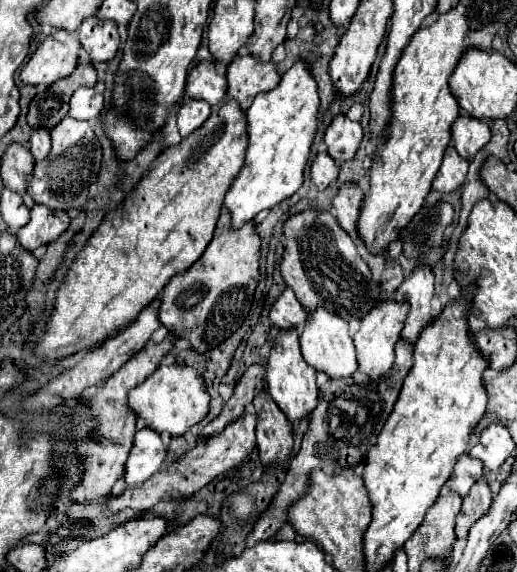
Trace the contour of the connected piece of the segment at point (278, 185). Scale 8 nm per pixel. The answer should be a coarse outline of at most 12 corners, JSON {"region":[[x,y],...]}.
{"region":[[297,61],[245,113],[231,229],[303,185],[317,83]]}

